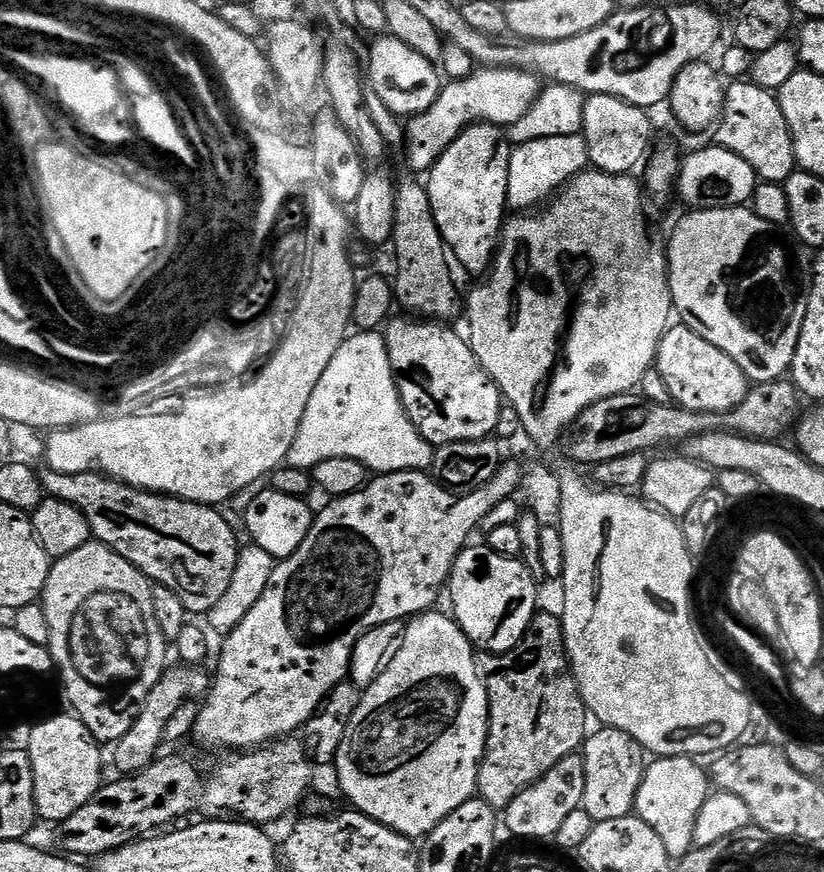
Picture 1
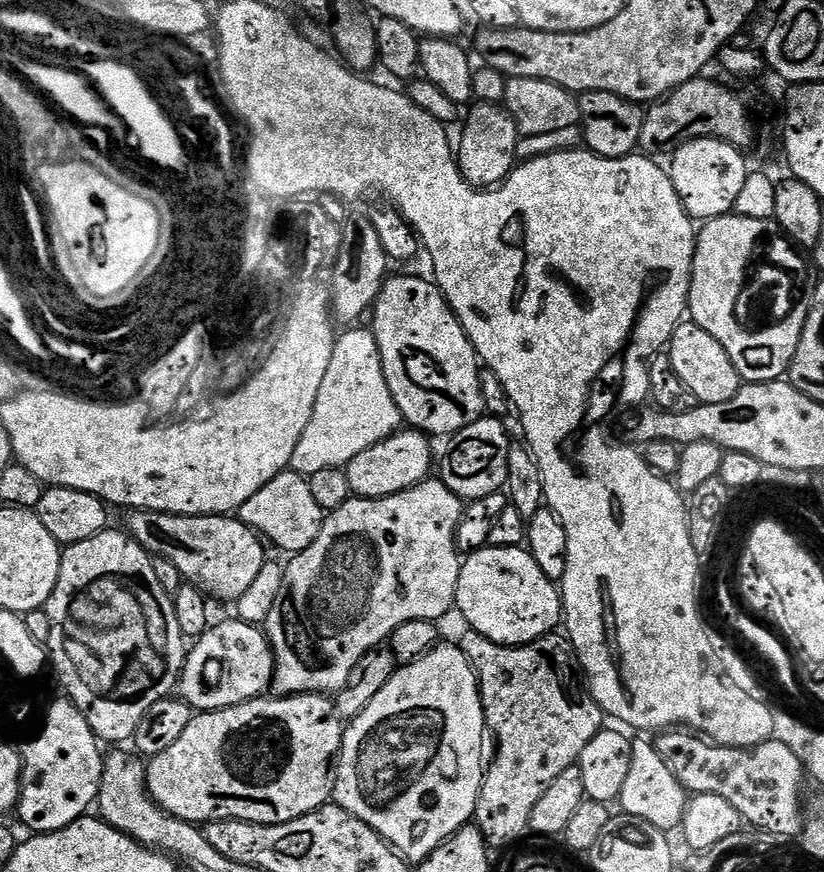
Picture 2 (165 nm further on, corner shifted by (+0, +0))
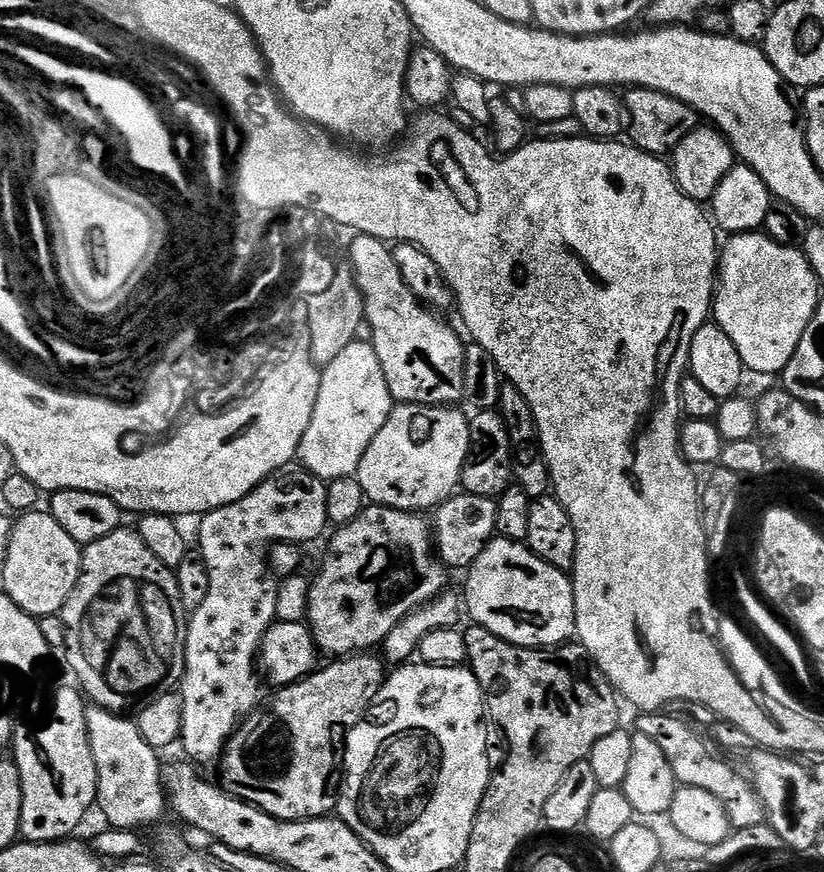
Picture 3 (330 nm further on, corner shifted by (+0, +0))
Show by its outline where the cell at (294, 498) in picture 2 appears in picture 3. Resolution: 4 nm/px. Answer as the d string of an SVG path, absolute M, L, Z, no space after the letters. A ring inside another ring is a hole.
M279 468L253 492L246 494L246 498L213 512L206 512L199 521L198 552L204 557L206 570L210 574L210 590L206 590L202 606L191 612L186 620L186 631L182 636L182 675L179 677L180 688L178 687L182 706L179 743L184 744L184 752L189 756L185 757L197 765L208 764L211 760L212 763L219 761L224 745L228 743L240 721L256 711L261 703L260 680L256 677L256 668L258 672L260 643L276 620L276 593L272 590L252 592L252 575L266 568L266 549L269 546L285 542L303 545L304 540L312 540L323 534L324 527L329 527L330 524L326 514L327 493L328 484L319 480L307 468Z

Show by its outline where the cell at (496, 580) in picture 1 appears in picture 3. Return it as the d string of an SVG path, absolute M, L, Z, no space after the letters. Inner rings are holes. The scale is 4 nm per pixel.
M493 538L486 550L478 554L471 568L467 569L466 576L468 581L464 584L462 596L466 601L467 615L469 612L479 627L490 630L498 638L519 648L556 650L576 636L576 607L569 573L542 562L542 558L535 556L523 543Z

